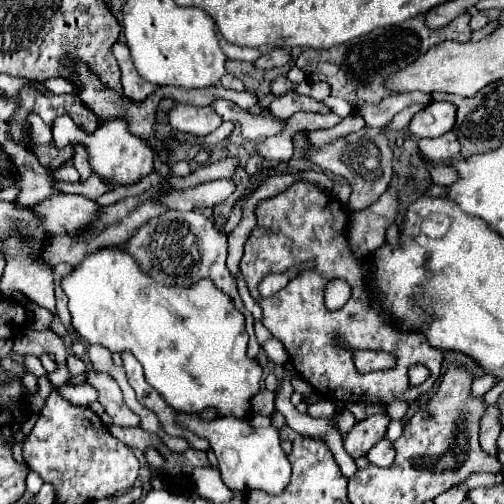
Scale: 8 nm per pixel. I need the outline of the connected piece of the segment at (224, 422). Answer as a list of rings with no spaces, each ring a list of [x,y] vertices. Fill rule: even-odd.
[[[177,412],[175,420],[179,426],[191,430],[199,438],[209,440],[209,444],[215,450],[215,456],[219,460],[217,468],[221,472],[221,480],[225,482],[225,486],[229,490],[245,494],[249,488],[249,490],[261,490],[265,494],[277,496],[287,488],[289,478],[291,478],[291,464],[289,464],[285,452],[281,450],[279,432],[273,426],[253,430],[249,426],[247,418],[227,416],[227,418],[203,420],[197,414],[187,414],[187,412]]]

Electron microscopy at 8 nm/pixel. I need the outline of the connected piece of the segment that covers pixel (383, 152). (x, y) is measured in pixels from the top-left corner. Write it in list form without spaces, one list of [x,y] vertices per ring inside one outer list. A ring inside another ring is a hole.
[[[361,128],[357,132],[351,132],[343,138],[337,138],[333,142],[327,142],[323,146],[315,146],[307,140],[307,150],[305,158],[319,166],[321,170],[329,170],[335,176],[341,176],[349,182],[353,188],[349,206],[351,210],[363,210],[377,202],[377,198],[387,190],[389,180],[391,180],[391,160],[393,160],[393,150],[389,146],[389,138],[383,134],[383,128]]]

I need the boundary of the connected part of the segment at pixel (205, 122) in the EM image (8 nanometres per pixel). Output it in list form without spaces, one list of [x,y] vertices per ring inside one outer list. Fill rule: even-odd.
[[[175,104],[175,108],[169,114],[169,122],[175,130],[193,134],[193,136],[205,136],[215,132],[217,126],[221,126],[221,116],[211,106],[197,108],[187,104]]]

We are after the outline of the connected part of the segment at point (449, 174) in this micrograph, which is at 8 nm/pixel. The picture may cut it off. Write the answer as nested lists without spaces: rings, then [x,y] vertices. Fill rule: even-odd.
[[[441,165],[441,166],[431,166],[427,167],[433,183],[442,186],[450,186],[457,180],[457,172],[450,165]],[[449,167],[449,168],[444,168]]]

